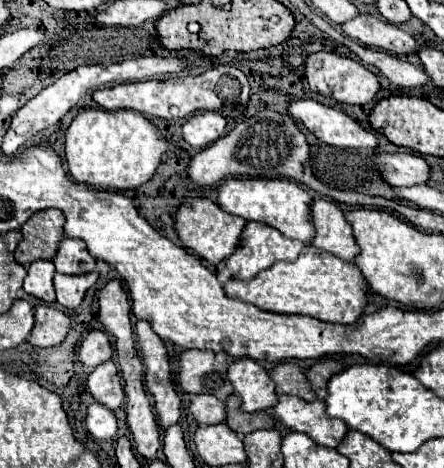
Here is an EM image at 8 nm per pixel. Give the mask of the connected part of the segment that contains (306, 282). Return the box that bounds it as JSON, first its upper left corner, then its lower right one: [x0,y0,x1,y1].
[223,245,367,323]

